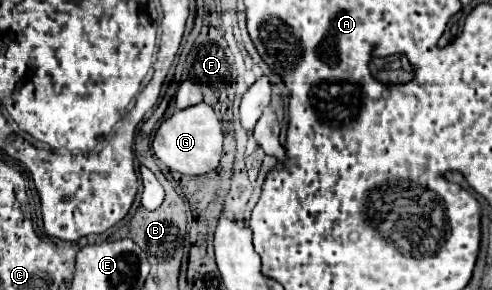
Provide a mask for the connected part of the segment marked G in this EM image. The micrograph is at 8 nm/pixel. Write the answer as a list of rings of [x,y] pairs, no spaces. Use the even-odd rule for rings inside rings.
[[[205,102],[189,106],[185,110],[177,110],[171,118],[163,120],[153,136],[153,152],[155,156],[171,170],[177,170],[181,174],[205,174],[213,168],[217,168],[221,158],[221,146],[223,146],[223,130],[221,124],[213,112],[213,108]]]

